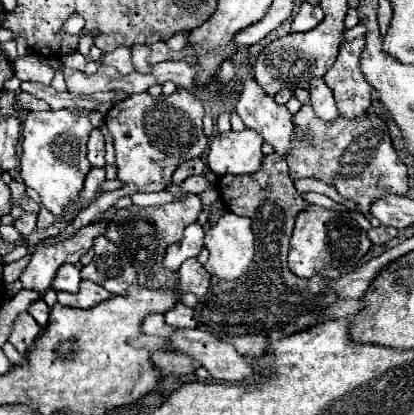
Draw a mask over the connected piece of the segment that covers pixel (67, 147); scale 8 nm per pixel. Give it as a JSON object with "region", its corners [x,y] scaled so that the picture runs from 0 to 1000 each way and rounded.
{"region":[[[169,260],[116,265],[116,270],[68,270],[58,289],[58,342],[48,376],[48,424],[63,448],[97,467],[101,492],[121,511],[150,511],[155,492],[169,492],[193,467],[203,429],[222,405],[208,381],[213,323],[227,313],[208,275],[179,280]]]}

